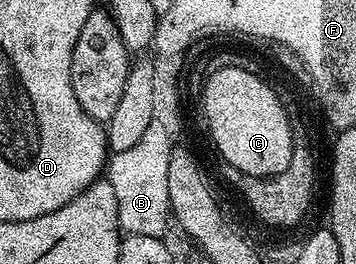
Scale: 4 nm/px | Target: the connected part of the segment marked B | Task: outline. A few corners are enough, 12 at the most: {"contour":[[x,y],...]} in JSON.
{"contour":[[153,123],[106,161],[125,234],[170,226],[173,134]]}

